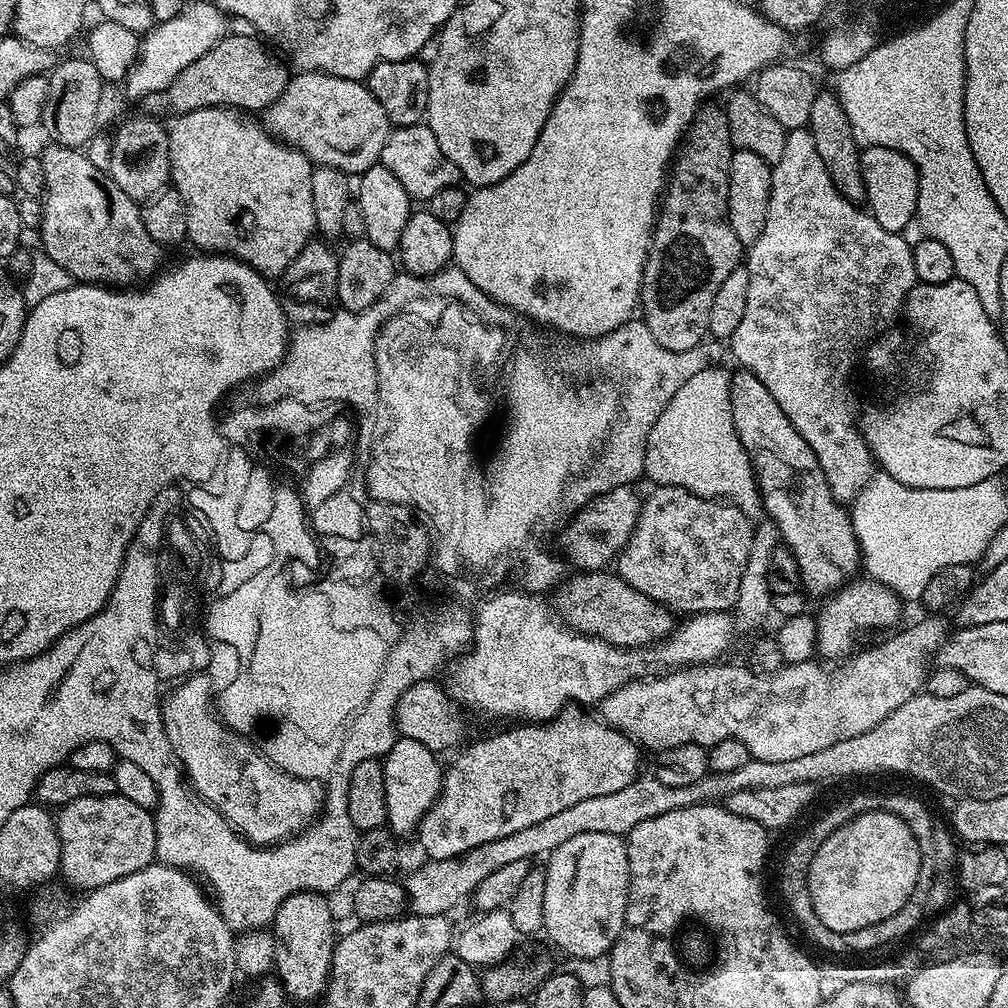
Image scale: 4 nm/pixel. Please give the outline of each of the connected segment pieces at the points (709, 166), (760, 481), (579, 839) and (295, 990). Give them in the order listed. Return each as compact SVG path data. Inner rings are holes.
M701 107L692 123L688 125L675 153L674 159L670 164L670 171L666 176L666 187L662 192L662 203L659 205L652 230L652 239L648 246L648 259L644 261L644 279L640 282L639 307L644 308L642 319L644 325L654 334L654 338L666 350L675 352L685 352L691 348L698 347L699 344L705 343L708 336L708 323L710 322L710 305L714 303L714 294L722 287L722 282L729 276L730 270L741 267L742 264L742 246L734 234L734 230L728 221L728 187L730 186L730 162L732 161L732 139L730 138L730 126L724 116L723 107L707 108Z
M736 370L731 373L730 382L730 410L734 430L742 442L744 450L748 454L748 461L754 469L754 480L758 485L758 495L762 501L763 511L767 519L776 526L779 539L783 547L789 548L798 562L800 571L800 583L805 589L809 588L819 598L841 588L857 575L856 567L861 567L861 553L859 543L856 541L855 528L852 525L852 517L849 509L841 501L837 500L828 485L828 475L822 470L814 450L794 430L794 426L784 414L778 402L774 402L774 394L758 382L754 373L747 370Z
M582 833L574 838L570 838L570 842L562 842L562 846L558 846L558 850L554 850L547 857L546 867L546 910L544 911L543 931L548 932L548 936L565 952L568 956L577 956L580 960L596 960L607 957L611 953L614 942L620 937L620 932L624 928L624 919L626 918L626 906L628 905L628 846L623 835L615 836L614 834L604 833Z
M317 891L295 893L278 906L276 916L270 923L275 975L289 1001L319 1001L328 986L332 955L338 939L338 931L332 925L332 908L328 905L328 899L327 895Z

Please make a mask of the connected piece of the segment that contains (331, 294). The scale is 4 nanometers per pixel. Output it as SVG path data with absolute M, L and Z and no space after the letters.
M320 238L308 241L307 246L286 266L286 270L278 277L278 295L284 313L288 315L289 321L296 326L316 325L327 322L333 316L338 301L336 291L338 290L338 262L340 261L337 249L332 249L331 243Z

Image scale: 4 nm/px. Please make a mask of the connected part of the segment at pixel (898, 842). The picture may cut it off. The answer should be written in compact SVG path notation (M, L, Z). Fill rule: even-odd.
M884 811L864 812L861 816L846 822L840 829L834 830L818 852L814 862L810 862L808 871L808 889L814 914L822 918L822 926L841 934L853 933L864 926L888 919L905 906L919 880L920 854L918 842L910 827L894 813Z

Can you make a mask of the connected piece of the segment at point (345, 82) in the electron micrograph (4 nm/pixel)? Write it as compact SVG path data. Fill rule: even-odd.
M297 71L289 79L281 96L263 110L262 117L263 127L288 147L306 153L313 165L330 166L349 174L365 172L380 163L382 146L386 146L386 138L390 131L386 110L378 106L378 98L374 98L367 83L350 78L338 78L325 72Z

